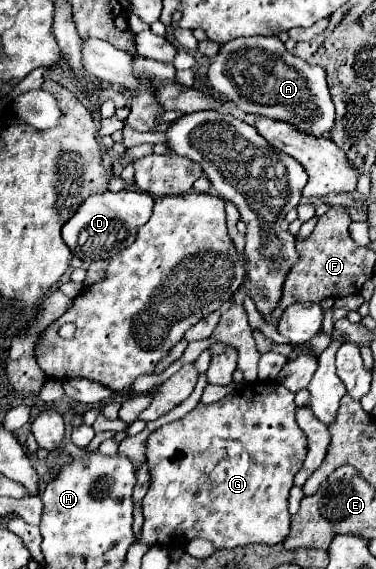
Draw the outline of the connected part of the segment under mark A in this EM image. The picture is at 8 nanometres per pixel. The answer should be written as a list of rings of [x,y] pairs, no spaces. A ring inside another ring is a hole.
[[[259,35],[239,37],[239,39],[231,39],[231,41],[223,43],[219,47],[215,61],[209,65],[207,79],[209,79],[211,87],[223,99],[233,101],[245,113],[287,121],[287,123],[295,125],[297,129],[301,129],[309,135],[315,135],[315,137],[329,137],[329,131],[331,131],[333,121],[335,121],[335,109],[333,109],[333,101],[331,101],[329,89],[327,89],[323,67],[307,65],[303,59],[291,55],[277,35],[271,35],[271,37],[259,37]]]

